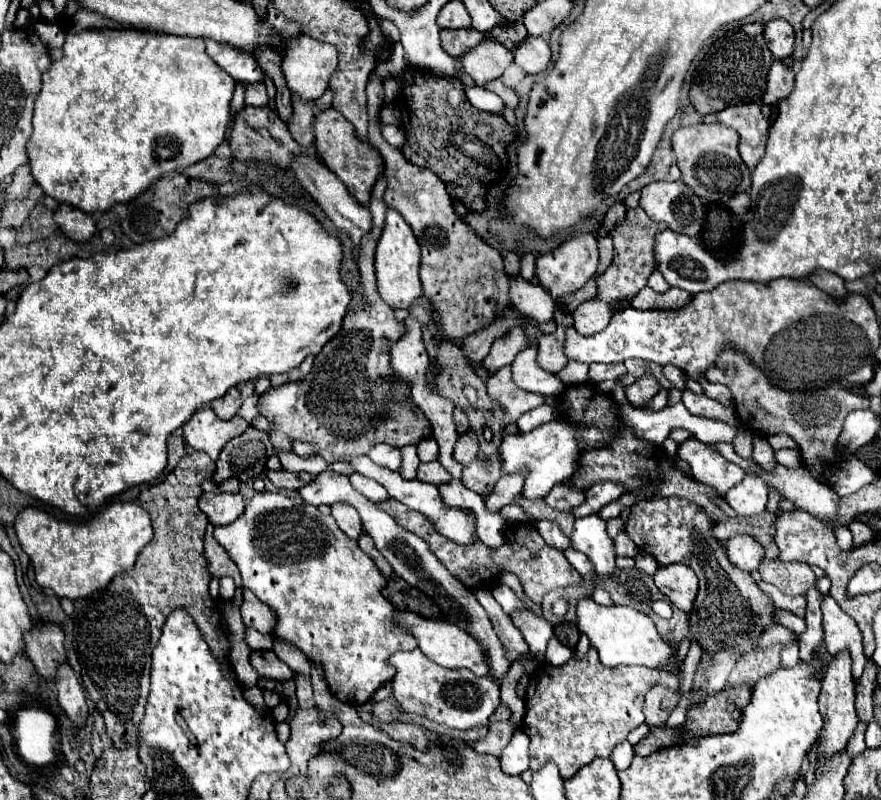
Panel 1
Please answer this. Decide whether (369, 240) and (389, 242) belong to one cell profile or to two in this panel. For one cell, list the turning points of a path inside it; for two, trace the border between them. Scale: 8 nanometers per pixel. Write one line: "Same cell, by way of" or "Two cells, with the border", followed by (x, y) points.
Two cells, with the border (389, 208), (385, 216), (382, 234), (379, 236), (375, 248), (374, 269), (378, 293), (394, 310)

